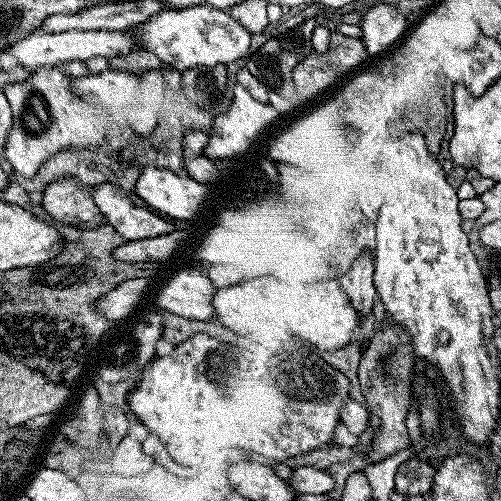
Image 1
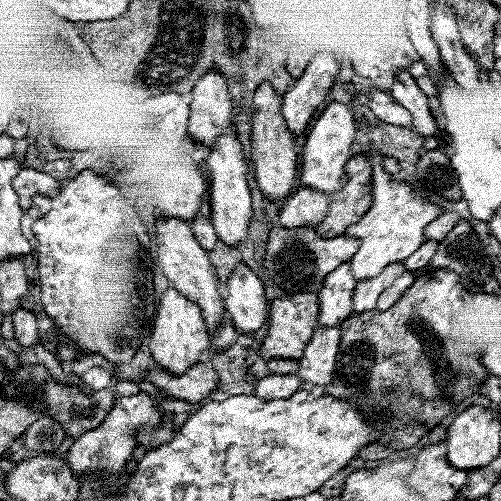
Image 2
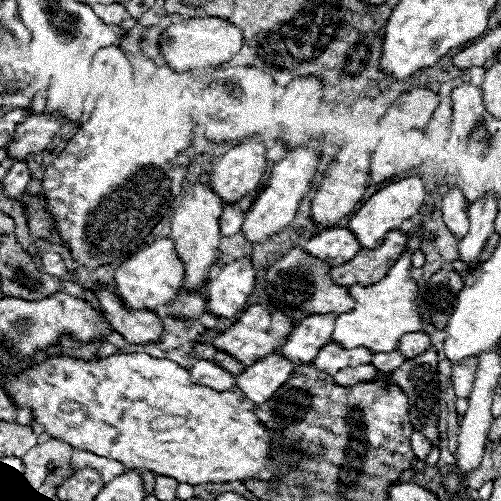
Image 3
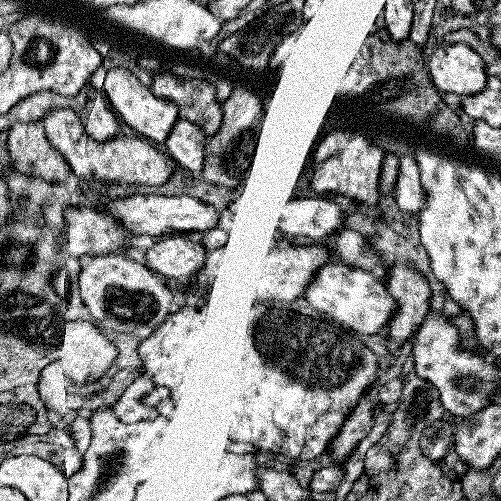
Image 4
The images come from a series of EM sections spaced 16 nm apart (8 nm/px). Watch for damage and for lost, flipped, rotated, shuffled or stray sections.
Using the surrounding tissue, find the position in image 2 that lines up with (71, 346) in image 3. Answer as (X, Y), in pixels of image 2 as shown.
(151, 438)

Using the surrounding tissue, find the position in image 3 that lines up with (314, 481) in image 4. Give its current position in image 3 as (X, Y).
(24, 166)

